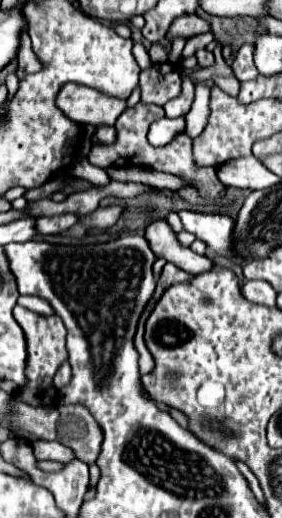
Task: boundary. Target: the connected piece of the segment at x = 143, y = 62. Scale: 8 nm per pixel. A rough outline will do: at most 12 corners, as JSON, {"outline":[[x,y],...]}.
{"outline":[[133,42],[132,52],[141,70],[151,66],[141,42]]}

